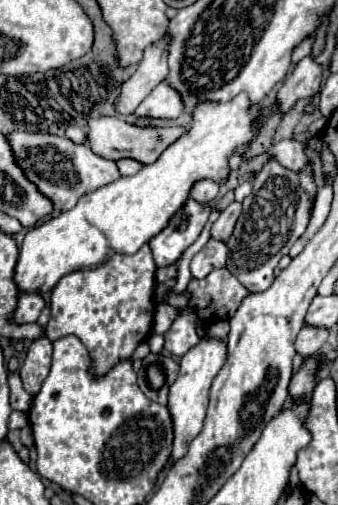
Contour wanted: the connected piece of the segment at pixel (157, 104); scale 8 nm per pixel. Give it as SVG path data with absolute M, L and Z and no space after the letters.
M161 82L159 86L155 86L151 90L151 94L137 106L137 110L133 114L171 120L171 118L177 118L181 112L183 112L181 98L177 96L177 92L173 92L173 88L169 88L169 84Z

